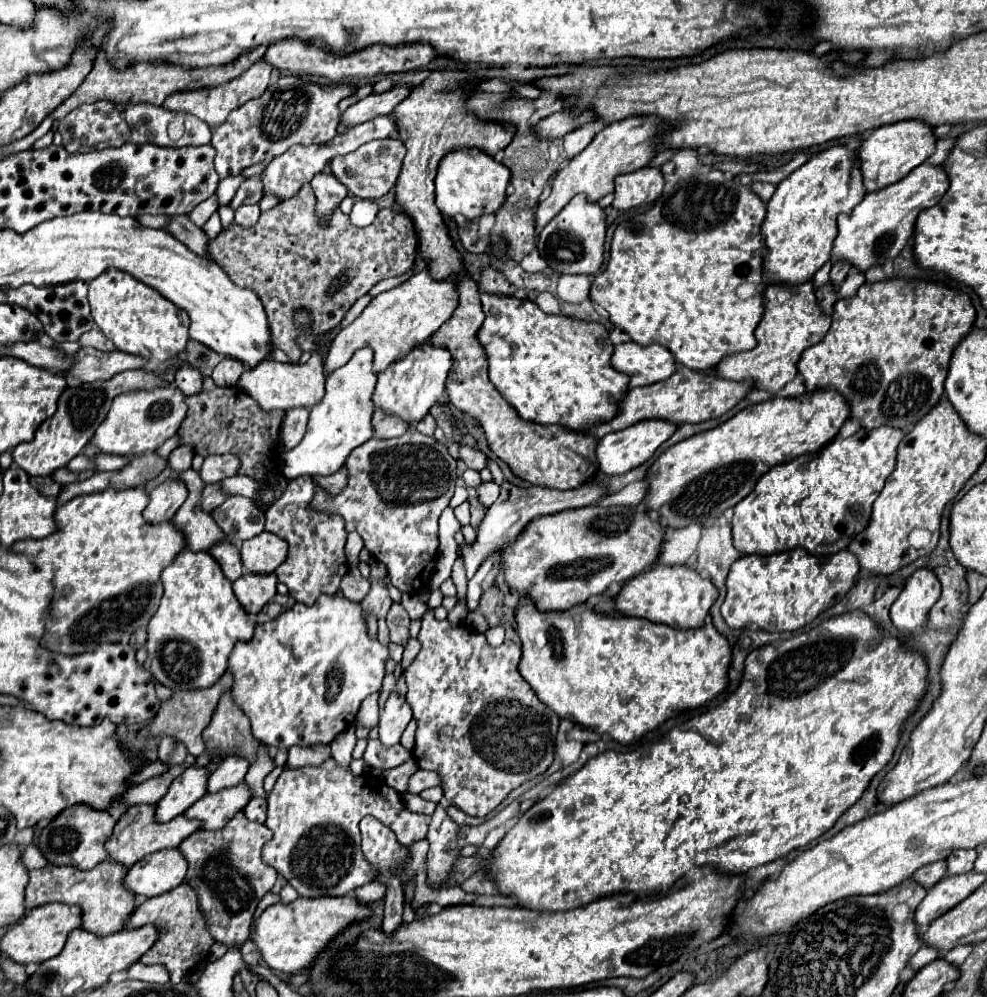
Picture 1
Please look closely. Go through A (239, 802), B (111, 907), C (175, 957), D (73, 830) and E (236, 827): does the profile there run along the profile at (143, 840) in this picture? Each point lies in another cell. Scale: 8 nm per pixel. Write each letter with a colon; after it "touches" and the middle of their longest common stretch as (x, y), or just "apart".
A: touches (193, 819)
B: touches (117, 862)
C: apart
D: touches (106, 840)
E: touches (185, 837)

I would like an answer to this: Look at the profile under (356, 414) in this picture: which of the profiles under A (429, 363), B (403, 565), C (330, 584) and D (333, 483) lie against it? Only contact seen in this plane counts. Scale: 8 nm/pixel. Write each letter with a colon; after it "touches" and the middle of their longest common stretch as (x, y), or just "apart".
A: touches (373, 392)
B: touches (355, 449)
C: touches (302, 475)
D: touches (330, 474)

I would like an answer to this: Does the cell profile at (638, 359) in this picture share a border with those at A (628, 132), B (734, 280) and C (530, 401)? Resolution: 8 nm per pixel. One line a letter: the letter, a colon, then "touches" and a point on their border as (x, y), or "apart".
A: apart
B: touches (657, 344)
C: touches (619, 370)

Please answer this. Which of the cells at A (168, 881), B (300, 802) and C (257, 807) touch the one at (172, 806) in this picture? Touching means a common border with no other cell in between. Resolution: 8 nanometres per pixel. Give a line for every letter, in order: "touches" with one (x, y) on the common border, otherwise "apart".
A: apart
B: apart
C: apart

